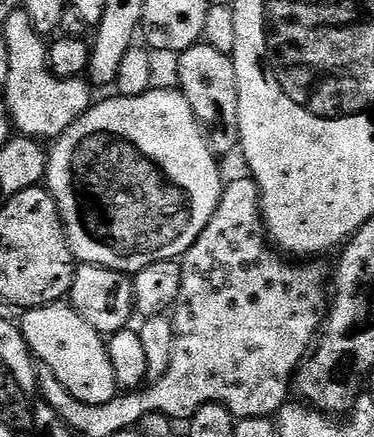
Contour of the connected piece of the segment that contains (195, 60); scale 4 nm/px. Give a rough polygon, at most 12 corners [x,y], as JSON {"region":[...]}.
{"region":[[199,42],[178,86],[215,156],[239,145],[233,57]]}

